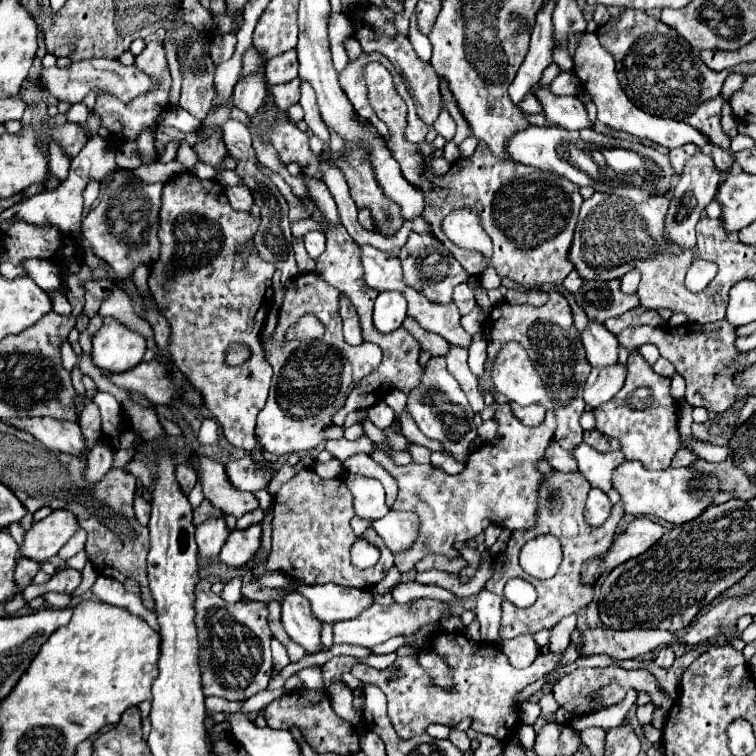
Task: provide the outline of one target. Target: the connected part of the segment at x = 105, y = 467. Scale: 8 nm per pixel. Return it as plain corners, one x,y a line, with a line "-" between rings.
97,443
87,457
87,465
85,465
85,471
83,471
85,481
89,485
99,483
105,477
105,473
109,471
111,461
113,461
113,451
105,443

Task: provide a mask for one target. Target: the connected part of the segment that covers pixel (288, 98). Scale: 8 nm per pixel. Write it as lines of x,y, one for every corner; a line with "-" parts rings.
297,79
285,83
285,85
273,85
271,87
273,91
273,97
275,97
275,103
277,107
285,113
291,105
297,103

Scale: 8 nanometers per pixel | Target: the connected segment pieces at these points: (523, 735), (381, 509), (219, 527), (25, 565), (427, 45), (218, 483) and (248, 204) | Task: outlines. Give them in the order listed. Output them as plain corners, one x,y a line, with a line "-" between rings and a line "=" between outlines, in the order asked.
521,725
521,729
519,729
519,743
521,743
525,749
533,749
535,735
533,735
533,727
531,727
531,725
=
347,473
345,483
353,493
357,517
367,519
367,521
375,521
389,511
389,507
385,505
385,491
379,481
=
213,517
213,519
207,519
205,523
201,523
195,529
195,541
199,547
199,551
197,551
199,557
205,561
215,559
219,555
221,547
225,545
229,533
231,531
225,525
225,517
=
19,559
17,561
17,567
15,567
15,585
19,587
19,591
23,591
31,579
35,577
35,573
39,571
39,563
37,561
31,561
31,559
=
416,10
413,11
410,18
409,41
420,59
429,62
432,54
432,45
427,36
423,35
417,28
=
197,455
195,469
205,499
225,515
235,515
239,519
241,515
259,507
259,501
253,493
237,493
237,489
229,489
229,483
225,481
225,467
219,461
=
245,185
227,187
225,192
229,199
230,205
235,210
250,211
254,204
253,193

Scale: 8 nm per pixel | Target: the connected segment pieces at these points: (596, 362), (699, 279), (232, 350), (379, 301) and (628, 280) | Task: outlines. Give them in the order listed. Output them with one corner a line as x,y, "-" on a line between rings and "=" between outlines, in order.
589,321
589,327
581,337
591,367
609,367
617,363
617,337
603,329
601,323
=
697,259
697,261
693,261
693,265
687,271
685,285
691,291
701,291
701,289
705,289
705,285
709,285
709,281
715,277
715,273
717,273
717,269
713,263
=
231,345
229,347
229,353
227,353
229,365
239,365
241,361
245,361
245,357
249,357
249,349
245,349
245,345
=
379,293
375,299
373,325
381,333
391,333
403,325
405,313
405,297
401,293
=
629,271
623,279
621,279
621,291
625,293
625,295
633,295
635,291
637,291
637,285
639,285
639,271

